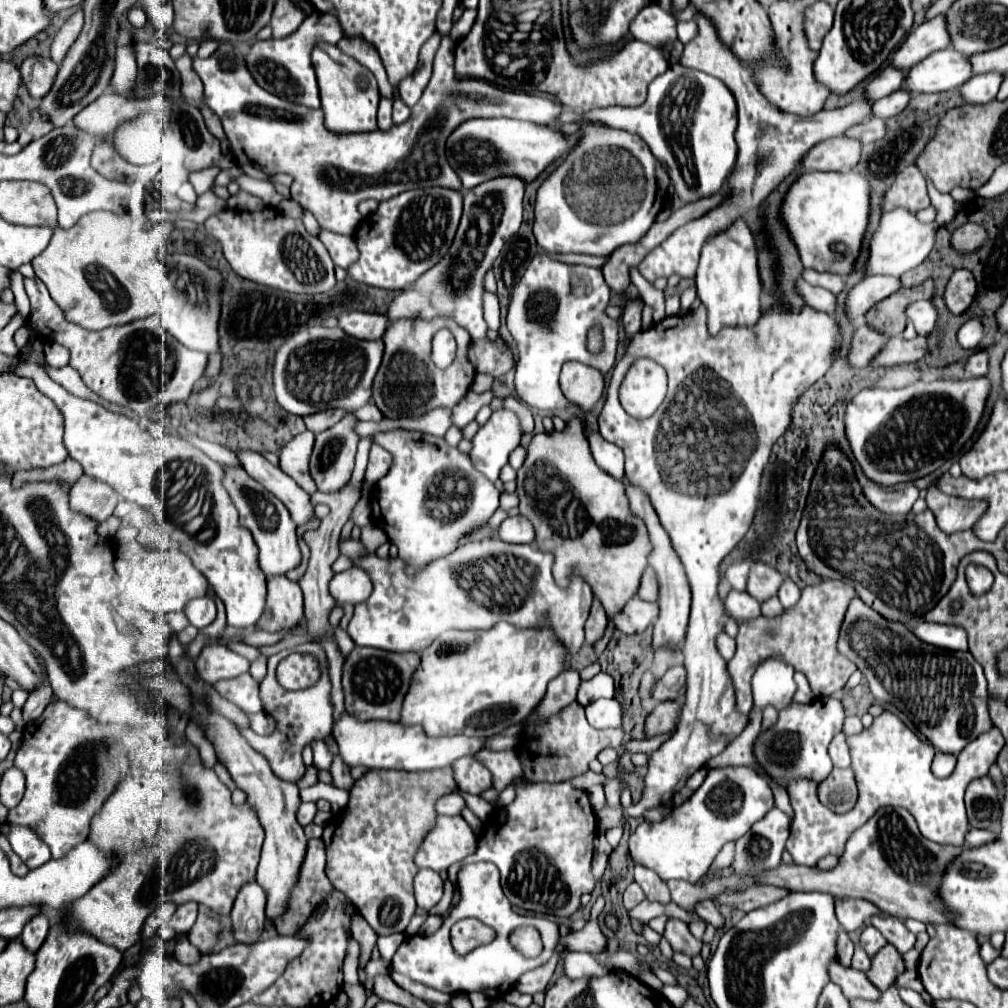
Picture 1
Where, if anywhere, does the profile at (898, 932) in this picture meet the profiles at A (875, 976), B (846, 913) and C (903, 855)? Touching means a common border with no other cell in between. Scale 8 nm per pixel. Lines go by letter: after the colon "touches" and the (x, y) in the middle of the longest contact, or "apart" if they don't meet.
A: touches (895, 948)
B: touches (874, 916)
C: touches (895, 917)

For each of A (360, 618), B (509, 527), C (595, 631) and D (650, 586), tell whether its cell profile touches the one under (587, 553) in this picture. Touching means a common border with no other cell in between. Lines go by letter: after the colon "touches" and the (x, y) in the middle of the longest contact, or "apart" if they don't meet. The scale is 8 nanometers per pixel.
A: touches (571, 579)
B: touches (531, 524)
C: touches (603, 608)
D: touches (639, 581)

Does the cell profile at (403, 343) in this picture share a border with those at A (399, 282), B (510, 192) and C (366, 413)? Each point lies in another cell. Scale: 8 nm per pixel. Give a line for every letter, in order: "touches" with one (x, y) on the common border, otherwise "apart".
A: apart
B: touches (437, 316)
C: touches (377, 407)

